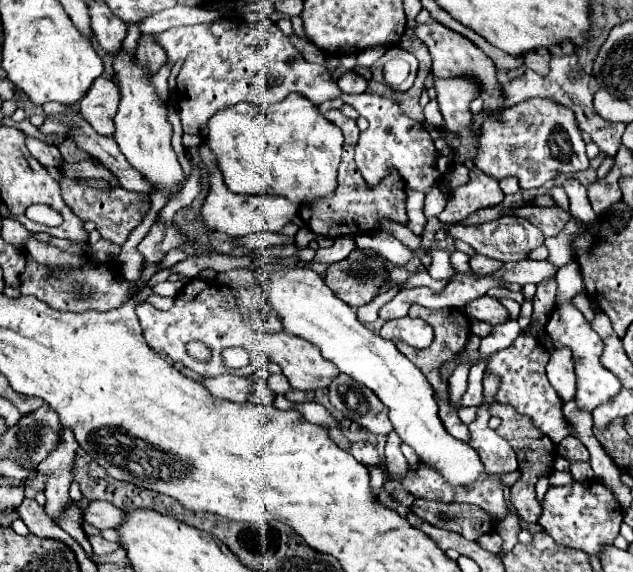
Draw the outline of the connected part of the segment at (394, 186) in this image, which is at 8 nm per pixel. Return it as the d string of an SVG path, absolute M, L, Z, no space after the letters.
M328 110L324 114L326 120L332 124L340 126L344 134L344 152L342 152L342 164L338 170L338 188L330 200L318 200L304 204L300 210L302 222L308 226L308 220L328 220L324 228L336 228L336 238L338 236L360 236L366 232L376 232L380 228L380 220L392 220L397 223L406 224L408 221L406 213L406 190L404 182L400 180L398 174L390 174L380 182L376 188L368 188L364 178L360 176L360 170L354 164L354 146L358 142L358 126L354 120L346 118L340 110Z

